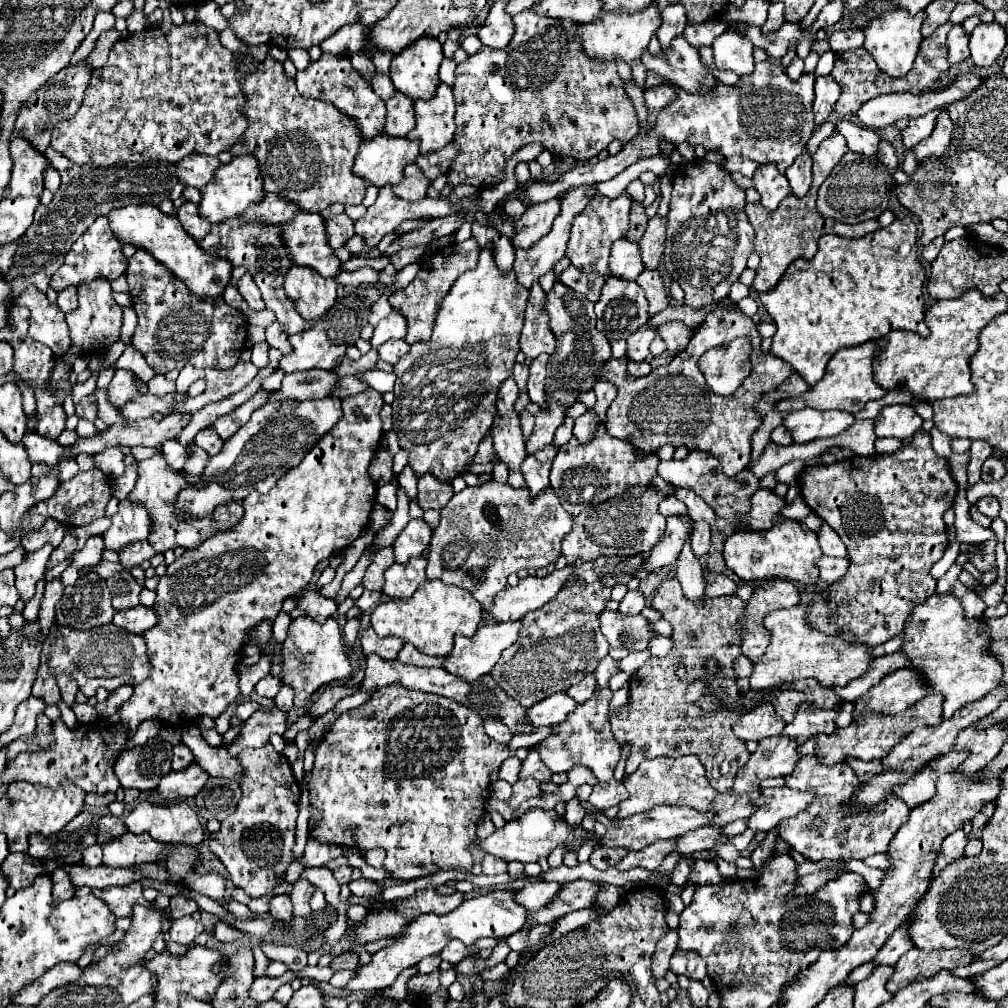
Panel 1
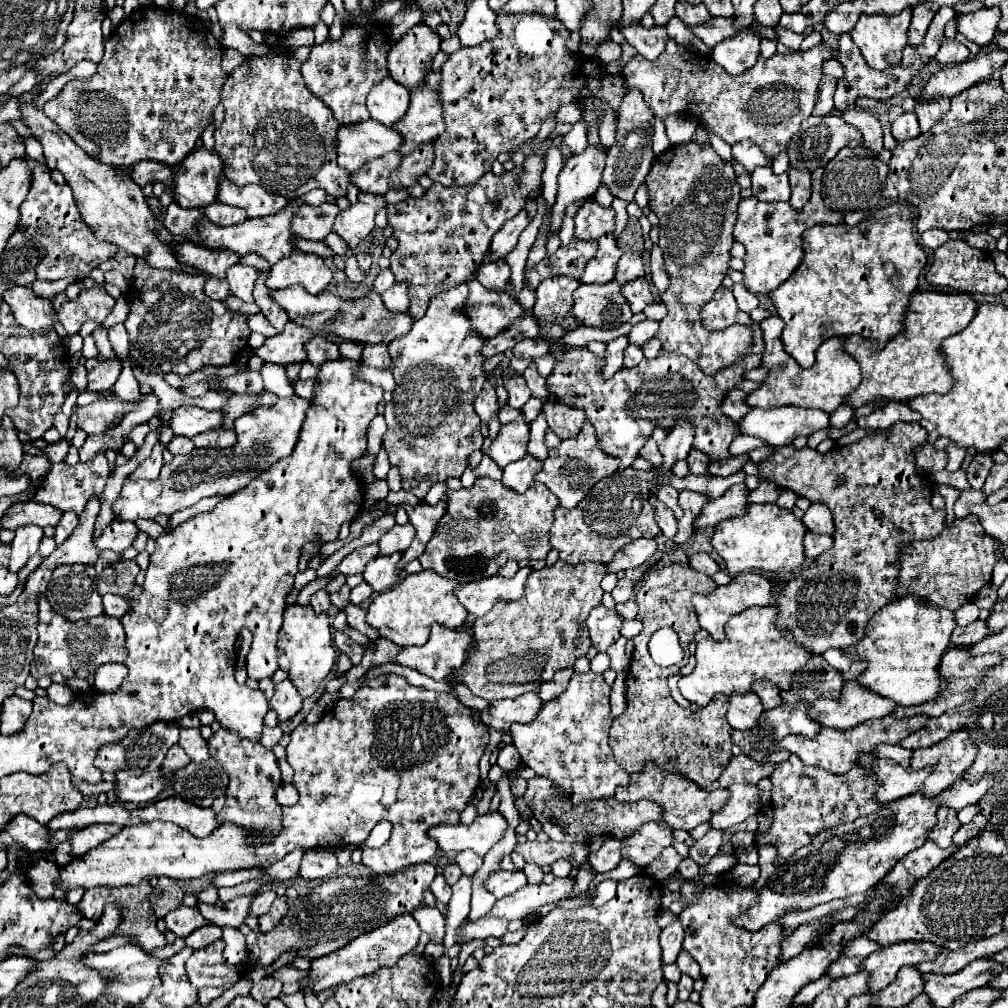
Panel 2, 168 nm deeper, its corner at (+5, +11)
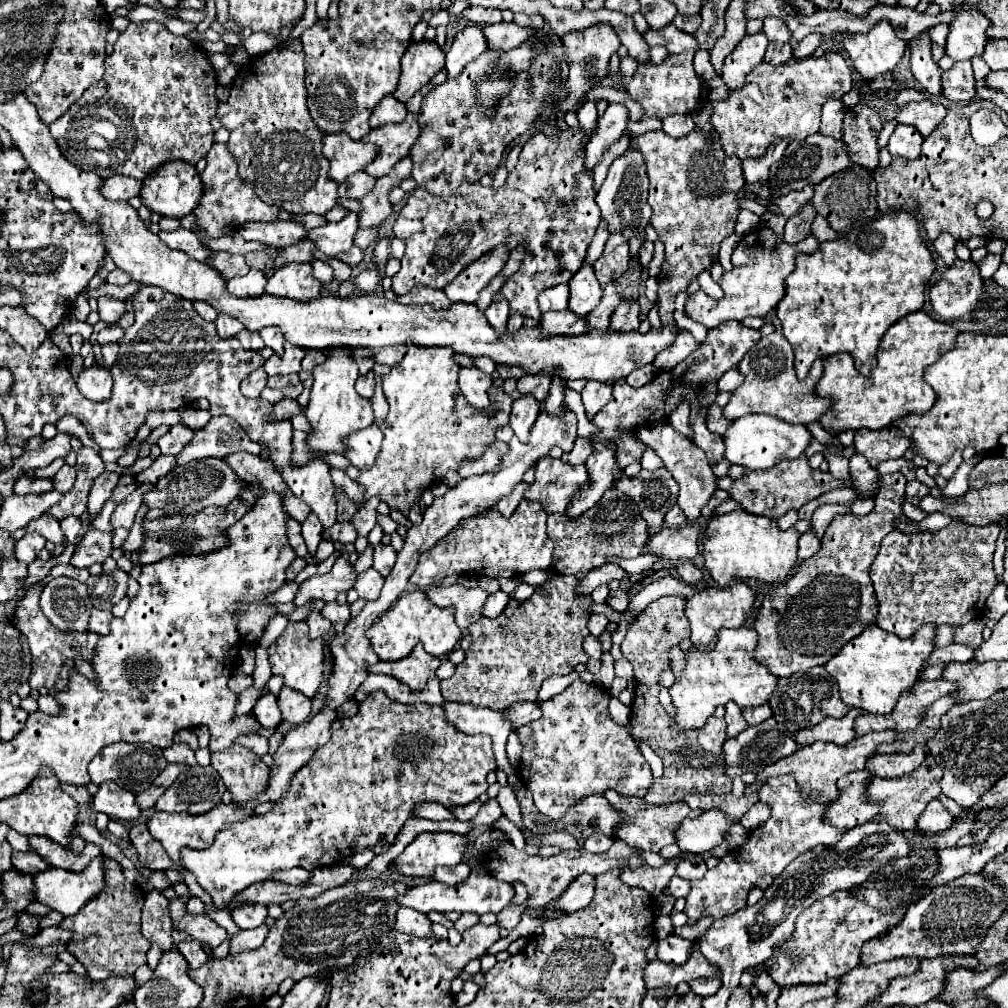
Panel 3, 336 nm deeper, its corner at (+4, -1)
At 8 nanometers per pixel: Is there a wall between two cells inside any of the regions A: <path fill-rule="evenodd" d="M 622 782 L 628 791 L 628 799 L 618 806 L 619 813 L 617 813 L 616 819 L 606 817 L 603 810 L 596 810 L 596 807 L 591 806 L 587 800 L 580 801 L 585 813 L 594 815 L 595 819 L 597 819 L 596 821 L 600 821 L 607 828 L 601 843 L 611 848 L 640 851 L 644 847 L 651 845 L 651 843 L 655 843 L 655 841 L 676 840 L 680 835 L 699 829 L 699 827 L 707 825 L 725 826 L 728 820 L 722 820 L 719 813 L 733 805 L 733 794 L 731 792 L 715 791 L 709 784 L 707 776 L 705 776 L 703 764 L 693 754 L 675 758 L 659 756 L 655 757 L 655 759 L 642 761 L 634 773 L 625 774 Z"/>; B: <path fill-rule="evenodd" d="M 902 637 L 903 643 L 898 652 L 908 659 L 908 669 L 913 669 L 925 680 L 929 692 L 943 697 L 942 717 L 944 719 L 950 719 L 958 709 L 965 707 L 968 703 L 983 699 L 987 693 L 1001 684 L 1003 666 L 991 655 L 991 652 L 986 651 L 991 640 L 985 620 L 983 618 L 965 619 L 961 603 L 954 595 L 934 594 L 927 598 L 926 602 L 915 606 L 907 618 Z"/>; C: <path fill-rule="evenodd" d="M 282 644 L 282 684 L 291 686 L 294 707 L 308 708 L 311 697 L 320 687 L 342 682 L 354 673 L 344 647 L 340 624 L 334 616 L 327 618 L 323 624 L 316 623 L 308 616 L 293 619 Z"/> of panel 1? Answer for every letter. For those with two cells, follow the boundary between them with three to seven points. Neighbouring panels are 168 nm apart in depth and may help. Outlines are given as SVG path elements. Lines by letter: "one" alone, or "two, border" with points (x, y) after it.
A: two, border (617, 818), (662, 804), (711, 811), (714, 814), (712, 824)
B: one
C: one

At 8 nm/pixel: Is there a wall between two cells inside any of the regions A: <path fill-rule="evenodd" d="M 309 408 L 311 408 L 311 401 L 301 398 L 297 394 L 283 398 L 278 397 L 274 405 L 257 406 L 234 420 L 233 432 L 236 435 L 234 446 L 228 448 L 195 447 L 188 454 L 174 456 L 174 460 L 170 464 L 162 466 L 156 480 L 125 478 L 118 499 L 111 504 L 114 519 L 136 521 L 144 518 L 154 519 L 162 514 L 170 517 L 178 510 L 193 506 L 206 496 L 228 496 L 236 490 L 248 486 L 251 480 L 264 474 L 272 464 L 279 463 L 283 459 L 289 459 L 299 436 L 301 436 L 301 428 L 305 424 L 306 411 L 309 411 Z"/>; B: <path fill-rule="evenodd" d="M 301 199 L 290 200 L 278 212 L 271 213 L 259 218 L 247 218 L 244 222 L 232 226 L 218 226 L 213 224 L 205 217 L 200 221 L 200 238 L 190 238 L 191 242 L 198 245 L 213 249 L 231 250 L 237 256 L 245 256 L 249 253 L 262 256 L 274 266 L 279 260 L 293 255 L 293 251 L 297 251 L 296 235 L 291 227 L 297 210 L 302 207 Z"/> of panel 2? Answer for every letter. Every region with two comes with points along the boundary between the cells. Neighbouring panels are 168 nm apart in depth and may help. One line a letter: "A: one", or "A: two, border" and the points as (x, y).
A: one
B: one

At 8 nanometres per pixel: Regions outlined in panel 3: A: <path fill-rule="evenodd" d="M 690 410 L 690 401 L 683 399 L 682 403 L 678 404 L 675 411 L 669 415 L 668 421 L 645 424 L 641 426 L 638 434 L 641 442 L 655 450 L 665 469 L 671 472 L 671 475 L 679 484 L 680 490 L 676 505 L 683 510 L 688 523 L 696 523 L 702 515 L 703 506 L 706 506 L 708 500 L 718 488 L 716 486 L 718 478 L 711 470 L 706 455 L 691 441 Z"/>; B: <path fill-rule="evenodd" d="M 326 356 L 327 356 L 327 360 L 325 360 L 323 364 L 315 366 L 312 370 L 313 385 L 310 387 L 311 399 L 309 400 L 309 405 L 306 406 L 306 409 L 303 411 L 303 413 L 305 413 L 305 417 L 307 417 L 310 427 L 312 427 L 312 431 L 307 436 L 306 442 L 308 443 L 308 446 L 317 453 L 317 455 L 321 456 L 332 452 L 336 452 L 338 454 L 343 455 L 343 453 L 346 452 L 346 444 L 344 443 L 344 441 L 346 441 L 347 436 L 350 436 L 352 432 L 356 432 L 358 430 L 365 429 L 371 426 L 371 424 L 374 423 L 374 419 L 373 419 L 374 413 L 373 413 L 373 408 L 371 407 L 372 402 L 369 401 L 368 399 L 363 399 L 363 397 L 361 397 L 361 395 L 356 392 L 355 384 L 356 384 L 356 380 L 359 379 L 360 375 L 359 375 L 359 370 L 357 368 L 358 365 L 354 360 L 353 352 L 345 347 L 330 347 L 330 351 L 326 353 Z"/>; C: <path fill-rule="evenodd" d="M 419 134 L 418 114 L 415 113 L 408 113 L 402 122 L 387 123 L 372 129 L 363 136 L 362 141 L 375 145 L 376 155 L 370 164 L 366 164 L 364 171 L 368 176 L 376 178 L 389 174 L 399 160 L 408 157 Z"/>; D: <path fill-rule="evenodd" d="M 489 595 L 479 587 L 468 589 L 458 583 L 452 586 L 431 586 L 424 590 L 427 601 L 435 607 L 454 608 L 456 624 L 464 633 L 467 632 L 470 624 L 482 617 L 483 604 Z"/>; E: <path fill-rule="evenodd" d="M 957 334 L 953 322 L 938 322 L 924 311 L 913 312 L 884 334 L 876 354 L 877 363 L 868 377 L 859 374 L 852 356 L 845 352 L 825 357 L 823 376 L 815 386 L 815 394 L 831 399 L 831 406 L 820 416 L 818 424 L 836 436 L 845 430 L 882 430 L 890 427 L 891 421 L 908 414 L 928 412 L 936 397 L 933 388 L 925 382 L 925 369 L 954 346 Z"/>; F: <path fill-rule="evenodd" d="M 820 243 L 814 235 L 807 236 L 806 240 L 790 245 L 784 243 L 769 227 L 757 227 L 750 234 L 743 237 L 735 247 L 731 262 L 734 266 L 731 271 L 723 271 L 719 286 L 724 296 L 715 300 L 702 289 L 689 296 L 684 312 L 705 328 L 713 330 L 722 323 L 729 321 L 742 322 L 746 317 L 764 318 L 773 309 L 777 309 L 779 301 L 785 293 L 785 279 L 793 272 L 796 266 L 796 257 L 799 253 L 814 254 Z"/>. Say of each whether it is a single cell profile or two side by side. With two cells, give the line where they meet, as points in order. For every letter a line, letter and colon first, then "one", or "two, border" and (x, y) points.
A: two, border (668, 421), (675, 430), (680, 431), (690, 439)
B: one
C: one
D: one
E: one
F: one

